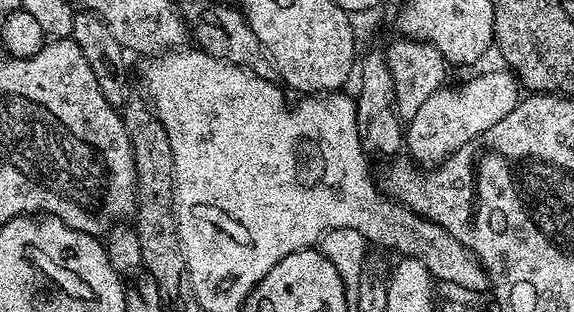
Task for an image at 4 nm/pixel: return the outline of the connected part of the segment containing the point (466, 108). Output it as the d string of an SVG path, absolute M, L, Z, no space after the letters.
M501 71L474 76L459 88L443 86L432 98L427 98L404 128L404 148L410 151L409 159L419 166L442 164L460 146L472 142L488 126L496 126L500 118L512 114L520 99L520 81L513 72Z

